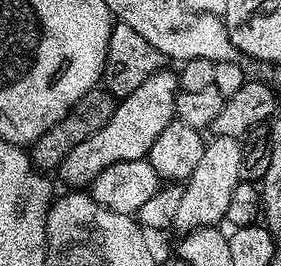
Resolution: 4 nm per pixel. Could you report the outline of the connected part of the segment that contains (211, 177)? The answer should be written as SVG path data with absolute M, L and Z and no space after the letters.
M212 136L203 146L200 162L187 182L184 182L180 207L176 212L172 228L179 232L215 227L225 218L233 187L239 182L239 168L243 162L244 146L233 137Z

